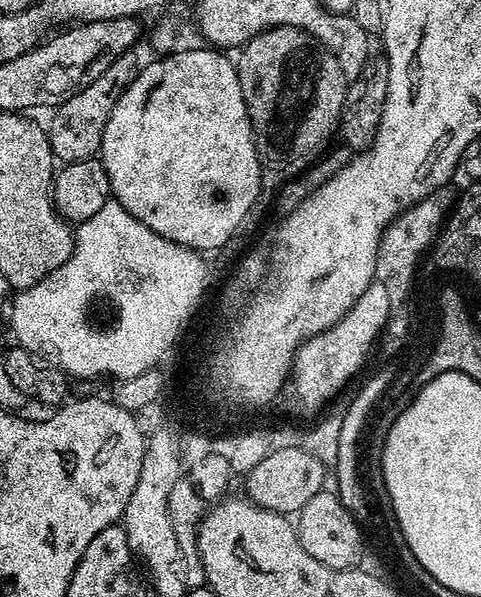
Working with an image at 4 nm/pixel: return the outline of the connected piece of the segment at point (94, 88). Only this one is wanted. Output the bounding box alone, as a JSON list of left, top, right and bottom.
[47,51,142,163]

